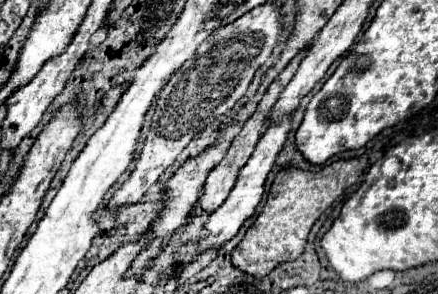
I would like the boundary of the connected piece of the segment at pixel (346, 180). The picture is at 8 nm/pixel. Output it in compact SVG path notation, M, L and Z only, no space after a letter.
M362 157L338 159L320 171L308 171L298 167L280 169L274 177L268 199L258 219L254 221L252 227L246 229L244 239L232 251L232 263L244 273L264 277L282 261L294 261L304 251L306 237L314 221L320 217L320 213L328 205L332 205L346 187L354 185L356 179L364 173L364 169L366 165L362 163Z

